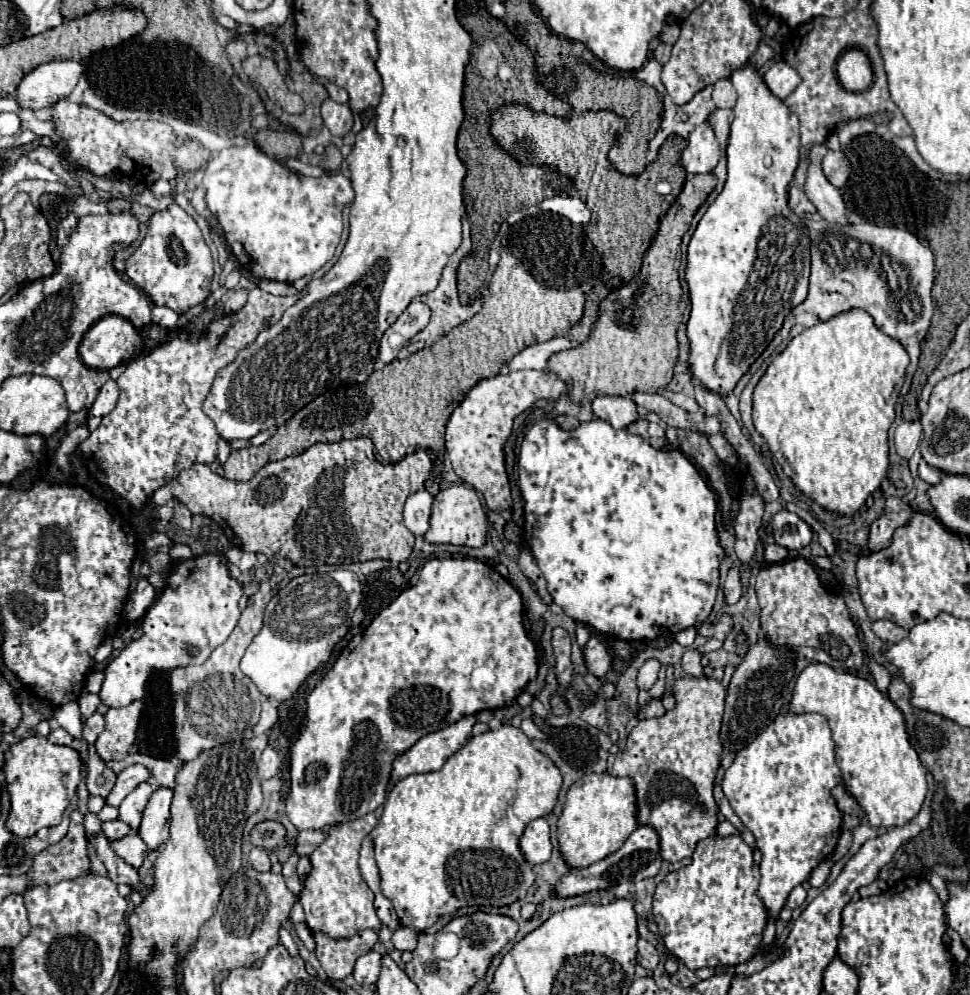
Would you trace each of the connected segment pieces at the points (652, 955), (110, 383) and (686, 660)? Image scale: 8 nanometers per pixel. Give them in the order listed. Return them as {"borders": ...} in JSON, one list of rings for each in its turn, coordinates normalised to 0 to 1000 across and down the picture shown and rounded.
{"borders":[[[[659,943],[659,947],[657,947],[657,967],[667,975],[675,975],[679,969],[677,953],[663,943]]],[[[110,382],[108,388],[102,392],[102,398],[100,398],[98,406],[92,411],[91,417],[108,418],[108,416],[112,416],[112,414],[119,410],[121,400],[123,400],[121,384],[119,384],[119,382]]],[[[708,653],[702,661],[702,671],[710,677],[710,679],[721,679],[725,677],[723,671],[723,657],[719,653]]]]}

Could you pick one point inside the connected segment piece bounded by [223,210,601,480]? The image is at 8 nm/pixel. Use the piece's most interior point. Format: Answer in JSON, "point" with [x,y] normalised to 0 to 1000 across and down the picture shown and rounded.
{"point":[564,265]}

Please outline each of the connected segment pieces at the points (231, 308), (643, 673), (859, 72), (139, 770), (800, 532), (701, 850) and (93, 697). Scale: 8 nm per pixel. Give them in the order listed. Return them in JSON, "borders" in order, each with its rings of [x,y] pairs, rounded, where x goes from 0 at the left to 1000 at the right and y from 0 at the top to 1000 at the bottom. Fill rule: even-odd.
{"borders":[[[[246,289],[246,291],[240,291],[236,293],[236,299],[232,302],[232,314],[244,314],[251,306],[253,306],[253,299],[255,299],[255,291],[253,289]]],[[[667,663],[661,671],[659,671],[659,677],[657,677],[657,689],[659,693],[669,693],[675,685],[677,685],[677,677],[679,677],[679,663]]],[[[888,48],[871,50],[863,60],[863,78],[869,86],[896,86],[900,70],[894,54]]],[[[137,768],[133,772],[129,772],[123,780],[121,780],[121,786],[119,786],[119,792],[114,794],[114,798],[110,800],[110,808],[114,810],[123,810],[125,804],[137,796],[143,788],[147,786],[154,786],[158,780],[156,776],[147,770],[147,768]]],[[[805,513],[795,523],[797,529],[797,541],[799,547],[811,551],[811,553],[826,553],[836,545],[836,531],[813,513]]],[[[735,840],[735,842],[729,842],[729,844],[721,846],[721,848],[719,848],[719,854],[716,854],[716,858],[714,858],[714,862],[712,862],[712,868],[700,872],[700,874],[696,874],[696,876],[690,876],[690,878],[684,882],[684,886],[677,890],[675,901],[673,901],[673,923],[675,923],[677,931],[679,931],[679,937],[681,937],[684,947],[686,947],[686,953],[688,953],[692,959],[696,959],[710,975],[719,975],[719,973],[727,973],[727,971],[737,973],[739,969],[743,969],[743,971],[749,971],[749,969],[764,969],[764,967],[772,965],[772,963],[785,953],[785,937],[787,937],[787,933],[789,933],[789,929],[791,929],[791,915],[789,915],[787,907],[780,903],[780,890],[782,890],[782,872],[780,872],[778,866],[776,866],[776,856],[774,856],[774,852],[766,846],[764,840],[749,840],[749,842],[745,842],[745,840]]],[[[87,695],[80,704],[80,709],[84,715],[84,724],[87,727],[94,718],[96,718],[100,711],[104,708],[104,703],[101,697]]]]}

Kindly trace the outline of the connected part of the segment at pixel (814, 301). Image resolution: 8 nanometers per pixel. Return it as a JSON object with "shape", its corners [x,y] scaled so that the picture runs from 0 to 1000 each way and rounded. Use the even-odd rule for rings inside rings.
{"shape":[[[832,221],[836,239],[836,283],[832,302],[818,316],[836,314],[844,322],[857,322],[877,310],[896,314],[902,328],[914,338],[927,342],[939,364],[935,368],[935,386],[945,370],[947,348],[956,336],[962,318],[960,287],[964,279],[962,253],[939,233],[921,227],[900,227],[898,223],[879,223],[877,227],[859,227],[851,221]]]}

